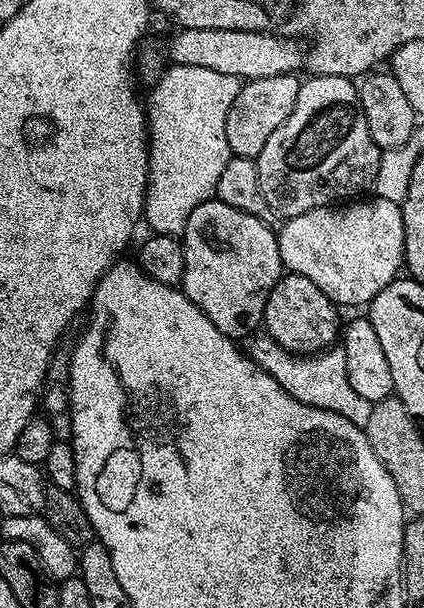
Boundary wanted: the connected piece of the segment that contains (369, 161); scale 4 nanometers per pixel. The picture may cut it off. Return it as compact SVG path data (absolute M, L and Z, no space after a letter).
M320 73L312 77L314 79L306 78L302 82L295 109L287 117L287 121L283 121L283 125L279 125L279 129L275 129L275 133L267 137L263 153L259 153L255 160L259 169L259 189L263 189L267 205L271 205L273 212L285 219L295 217L299 213L307 213L311 209L352 200L368 192L372 188L375 173L379 173L382 149L371 139L367 117L364 116L358 99L358 88L354 80L344 75Z

